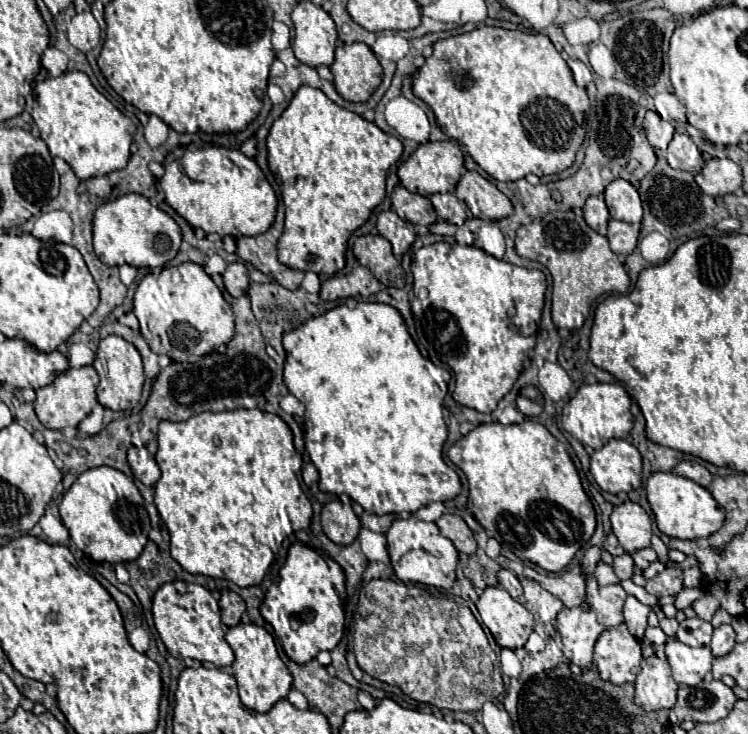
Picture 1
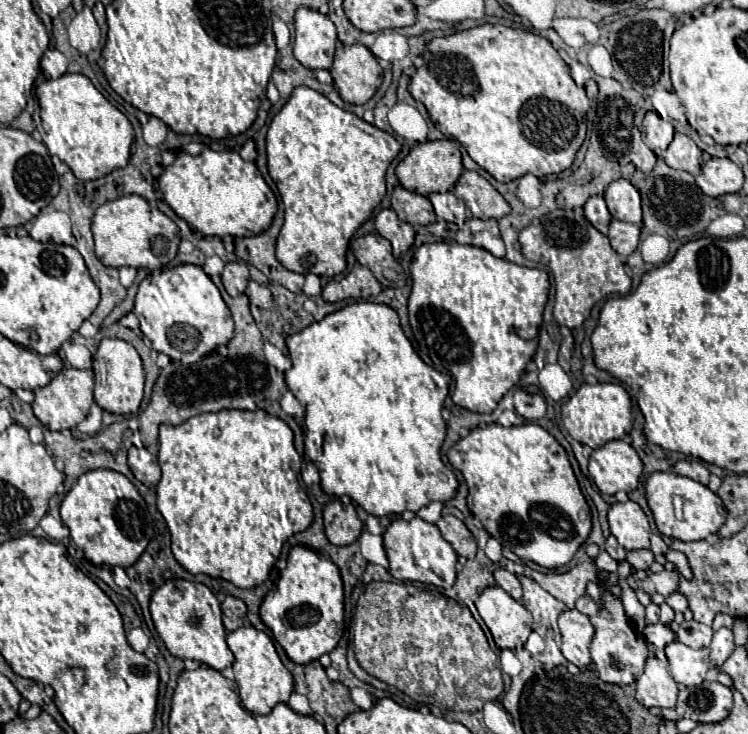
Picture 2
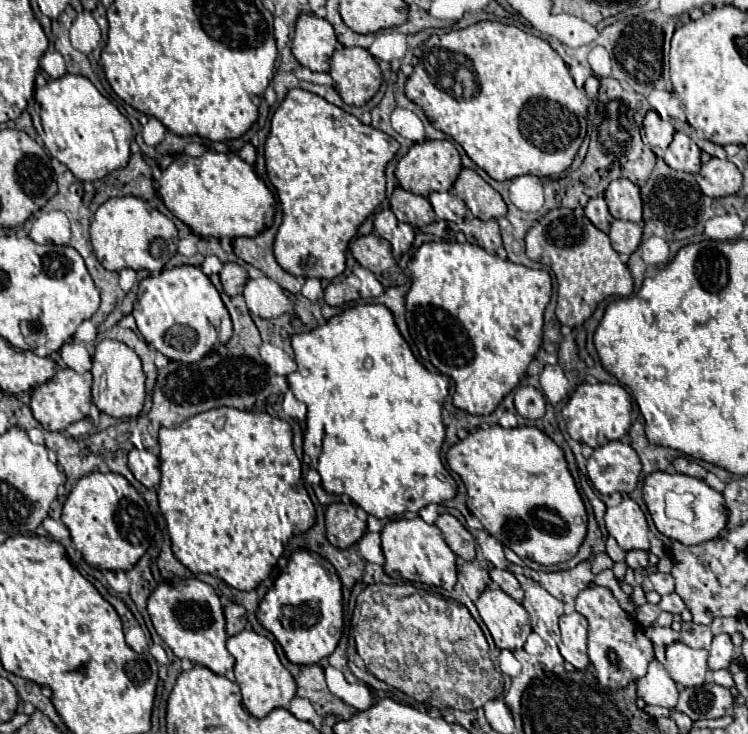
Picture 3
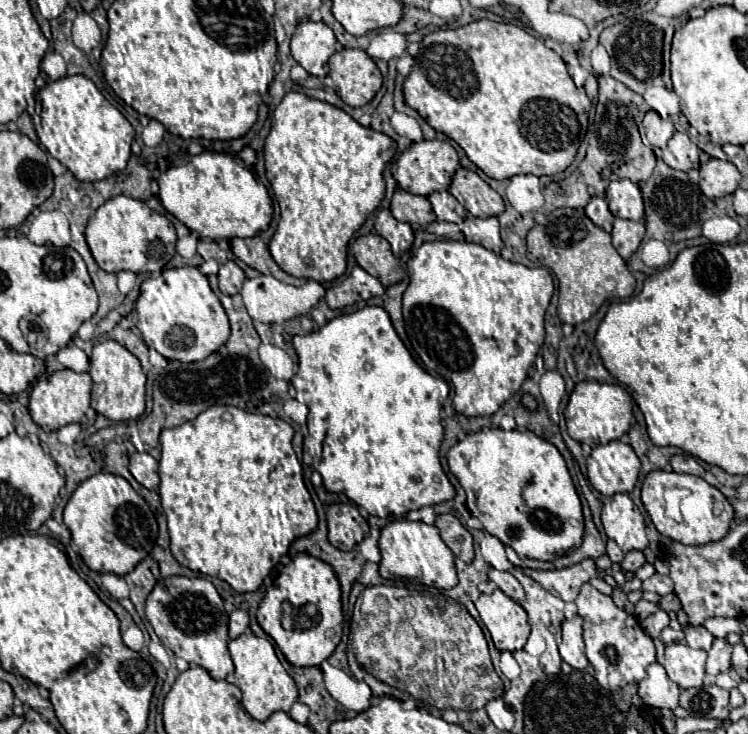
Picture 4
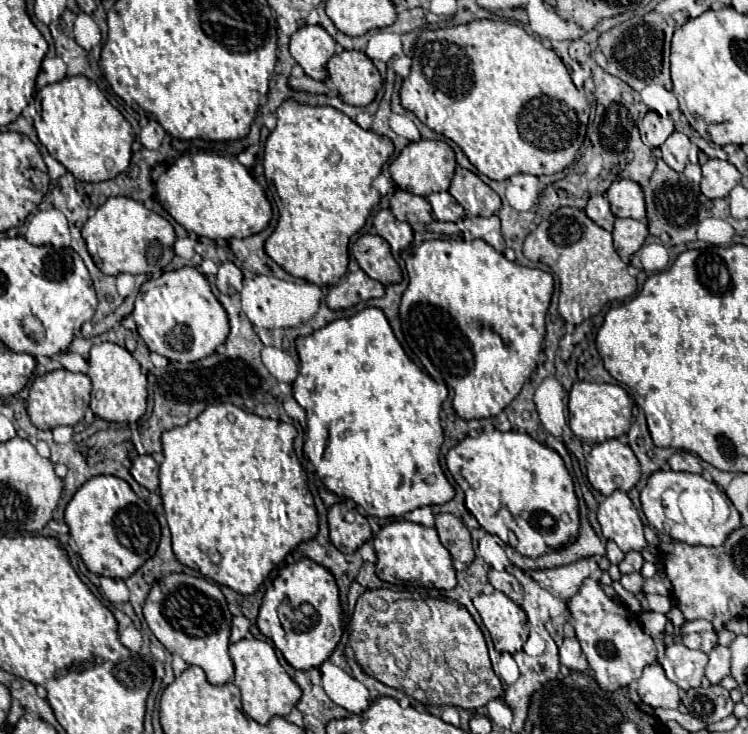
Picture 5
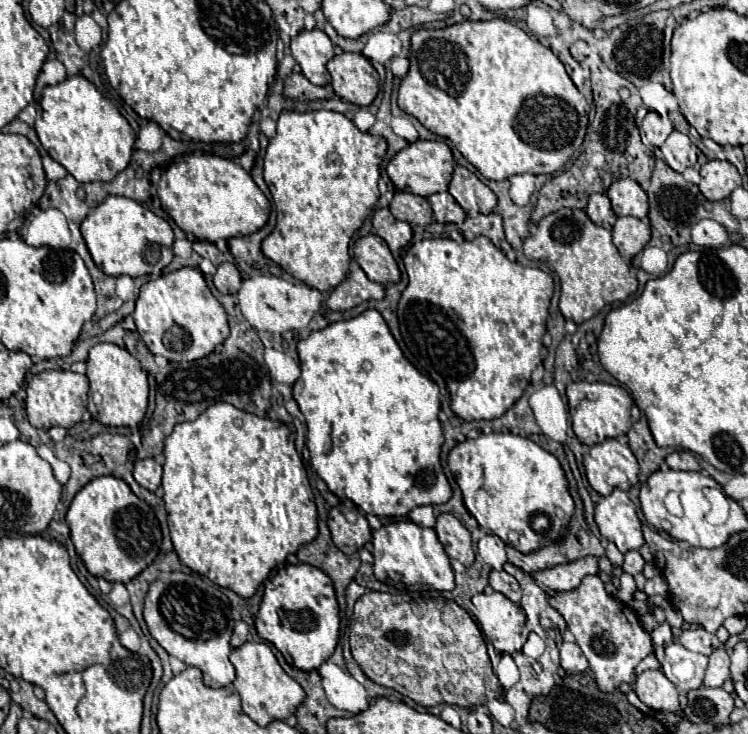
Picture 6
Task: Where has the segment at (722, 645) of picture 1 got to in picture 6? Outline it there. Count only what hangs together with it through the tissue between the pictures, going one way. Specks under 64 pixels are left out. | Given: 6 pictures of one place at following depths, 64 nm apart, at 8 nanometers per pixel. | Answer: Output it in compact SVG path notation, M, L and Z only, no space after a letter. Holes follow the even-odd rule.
M716 648L716 652L710 654L710 664L708 664L708 670L706 670L704 686L718 688L728 678L730 678L730 656L724 648Z

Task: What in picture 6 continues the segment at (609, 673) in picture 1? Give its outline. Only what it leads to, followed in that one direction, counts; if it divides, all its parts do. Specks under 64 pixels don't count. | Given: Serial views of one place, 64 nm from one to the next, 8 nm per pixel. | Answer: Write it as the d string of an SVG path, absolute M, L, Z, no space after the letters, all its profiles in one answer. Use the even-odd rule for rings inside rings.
M586 576L580 588L572 592L550 594L550 604L564 616L576 644L588 658L590 670L602 692L614 692L620 684L632 684L636 680L636 666L654 652L652 638L642 628L638 616L604 590L604 582L598 576Z

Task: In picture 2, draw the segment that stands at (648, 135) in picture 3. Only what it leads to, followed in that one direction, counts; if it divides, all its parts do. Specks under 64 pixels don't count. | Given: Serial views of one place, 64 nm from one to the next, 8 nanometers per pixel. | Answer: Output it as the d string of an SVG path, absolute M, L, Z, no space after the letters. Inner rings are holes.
M648 112L643 119L643 137L652 150L666 150L674 136L674 126L662 120L656 112Z

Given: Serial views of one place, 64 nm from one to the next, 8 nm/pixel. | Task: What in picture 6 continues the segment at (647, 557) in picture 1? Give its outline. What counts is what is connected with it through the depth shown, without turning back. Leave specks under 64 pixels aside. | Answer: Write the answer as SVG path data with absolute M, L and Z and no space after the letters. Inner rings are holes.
M626 552L624 554L624 564L622 570L628 574L640 574L644 568L644 558L640 556L640 552Z

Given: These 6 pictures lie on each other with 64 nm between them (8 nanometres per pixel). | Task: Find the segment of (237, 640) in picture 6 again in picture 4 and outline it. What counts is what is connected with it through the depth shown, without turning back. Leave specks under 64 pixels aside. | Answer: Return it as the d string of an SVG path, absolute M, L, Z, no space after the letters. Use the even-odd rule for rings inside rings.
M234 610L230 612L230 620L228 620L228 632L230 638L238 638L240 634L244 634L248 630L248 614L244 610Z

